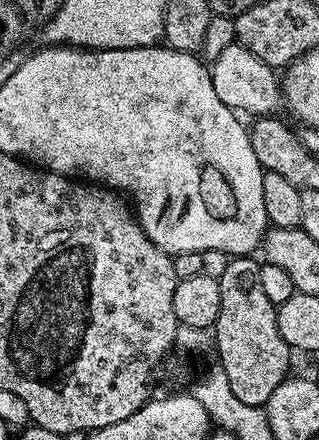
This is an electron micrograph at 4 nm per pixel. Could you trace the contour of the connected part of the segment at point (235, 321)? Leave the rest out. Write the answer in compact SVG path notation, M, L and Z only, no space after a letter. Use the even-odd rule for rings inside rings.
M252 256L229 259L225 271L218 278L221 307L212 336L216 340L218 364L226 372L234 396L242 404L262 408L267 405L277 384L284 382L288 376L294 354L278 332L276 307L263 291L260 268L261 263Z

